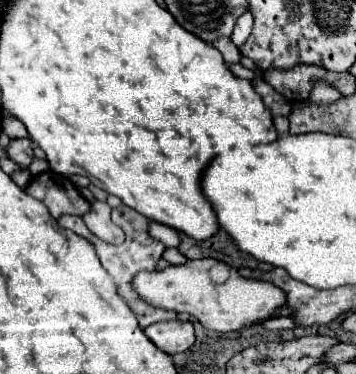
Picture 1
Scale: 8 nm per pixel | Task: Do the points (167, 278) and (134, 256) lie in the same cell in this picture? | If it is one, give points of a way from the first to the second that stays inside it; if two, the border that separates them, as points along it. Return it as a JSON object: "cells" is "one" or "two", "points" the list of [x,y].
{"cells":"two","points":[[156,269],[153,271],[143,270],[137,272],[133,276],[133,279],[131,280],[132,288]]}

